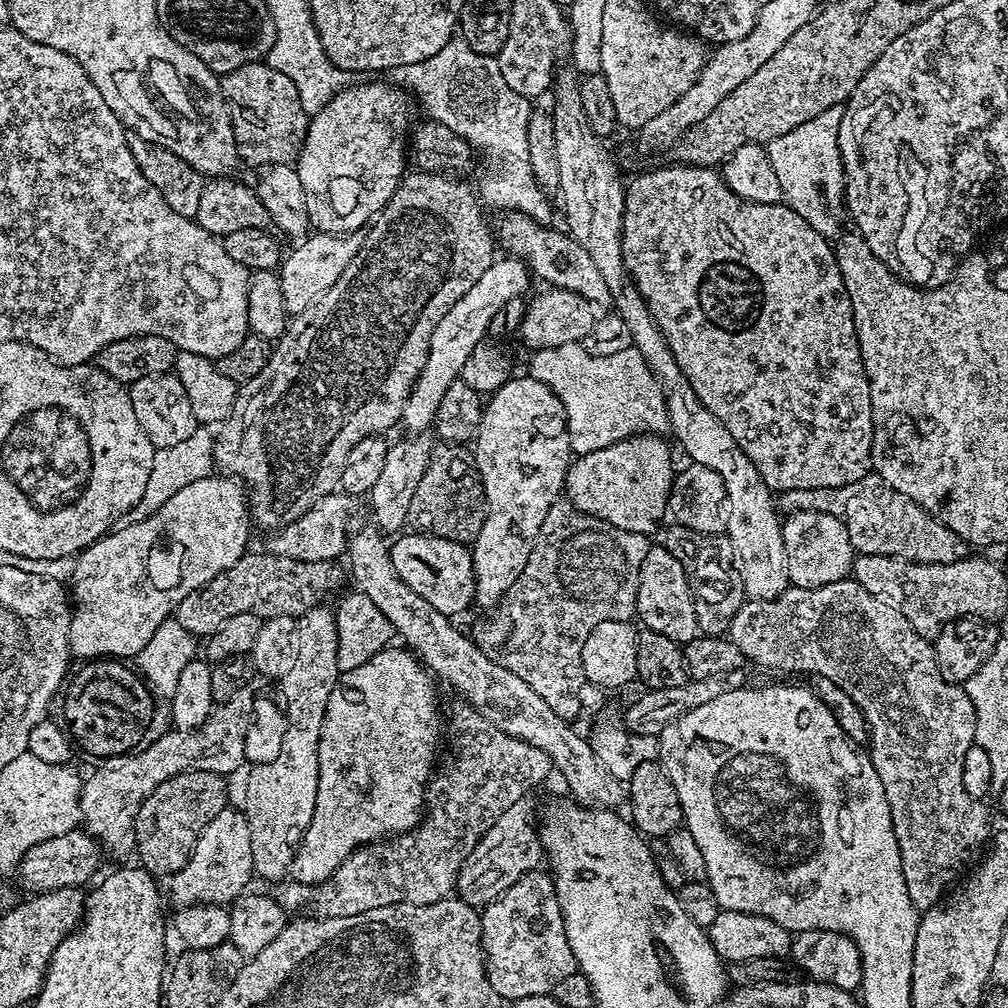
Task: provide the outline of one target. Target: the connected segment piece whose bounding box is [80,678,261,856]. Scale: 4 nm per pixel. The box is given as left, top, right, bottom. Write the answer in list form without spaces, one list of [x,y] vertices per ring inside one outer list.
[[[249,679],[240,690],[224,703],[217,703],[212,713],[204,720],[201,728],[191,730],[171,730],[165,736],[160,736],[152,745],[133,750],[126,756],[110,756],[103,761],[101,768],[93,770],[80,786],[80,819],[83,831],[96,839],[105,853],[112,856],[124,856],[136,847],[136,815],[144,804],[144,800],[155,788],[162,786],[172,776],[183,772],[216,772],[220,776],[231,777],[231,772],[243,769],[244,756],[246,760],[246,745],[250,739],[252,723],[252,707],[261,695],[259,679]]]

